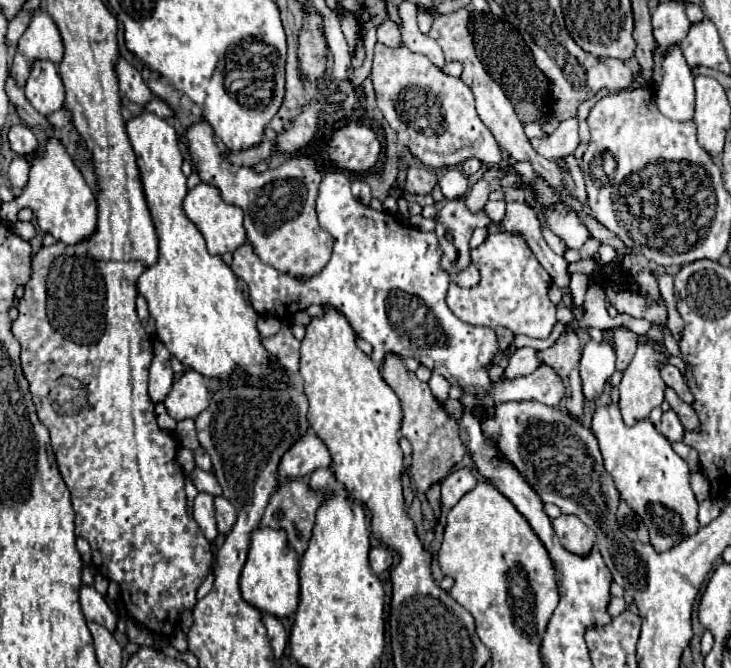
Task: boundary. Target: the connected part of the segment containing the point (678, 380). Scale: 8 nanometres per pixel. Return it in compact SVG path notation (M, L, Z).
M665 365L665 367L661 367L661 377L663 377L663 381L667 383L667 387L675 389L675 391L677 391L677 395L679 395L685 403L693 405L695 397L693 397L693 393L689 391L689 387L685 385L683 375L679 373L679 369L677 369L677 367L673 367L673 365Z

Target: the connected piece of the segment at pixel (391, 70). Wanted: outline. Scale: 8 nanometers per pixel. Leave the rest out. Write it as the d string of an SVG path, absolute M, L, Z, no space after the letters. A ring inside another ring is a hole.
M383 43L375 45L375 53L373 53L373 67L371 67L371 81L375 87L375 95L377 95L377 105L383 113L383 117L387 119L389 127L399 135L399 143L405 145L411 155L415 155L423 165L427 167L451 167L451 165L459 165L469 157L477 157L479 161L483 161L485 165L489 165L489 171L474 184L467 197L465 203L471 211L480 211L487 203L487 195L495 189L501 189L505 193L505 201L525 201L531 203L531 195L527 189L527 183L523 181L523 177L517 171L505 171L499 173L497 171L497 163L501 161L501 149L495 141L495 137L491 135L491 131L483 125L483 121L479 119L477 111L475 111L475 99L471 89L461 81L455 79L447 73L443 73L441 69L437 69L425 55L413 53L409 51L407 45L399 45L399 47L387 47ZM513 185L519 185L519 189L513 189Z

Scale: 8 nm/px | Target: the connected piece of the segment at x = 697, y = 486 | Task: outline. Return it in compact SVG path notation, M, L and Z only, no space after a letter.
M699 473L699 475L691 475L691 489L697 497L697 501L705 501L705 499L711 499L713 497L713 491L709 487L709 481Z

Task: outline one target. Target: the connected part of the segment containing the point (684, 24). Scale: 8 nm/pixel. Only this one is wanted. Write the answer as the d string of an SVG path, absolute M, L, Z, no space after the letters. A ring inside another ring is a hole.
M661 1L653 11L653 37L659 43L657 53L665 53L669 45L681 43L689 27L691 27L691 21L685 15L683 3Z

